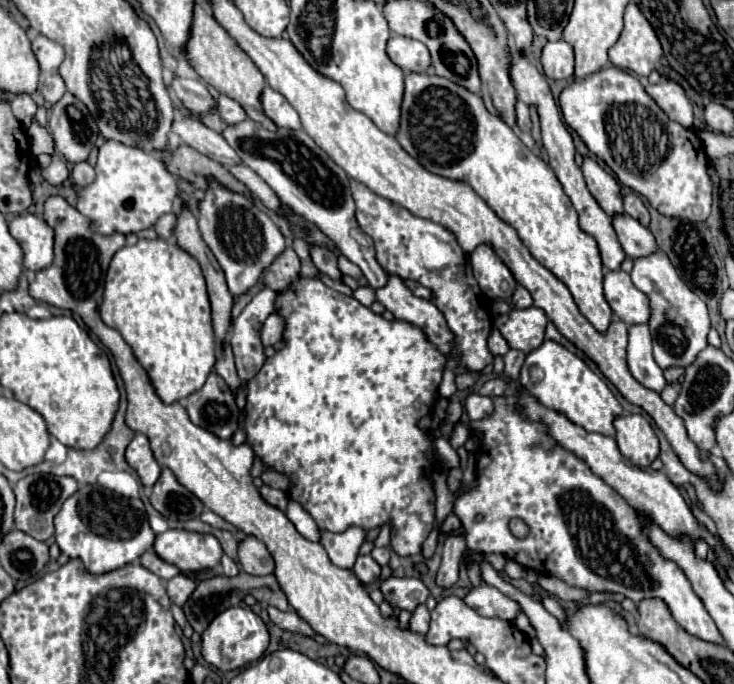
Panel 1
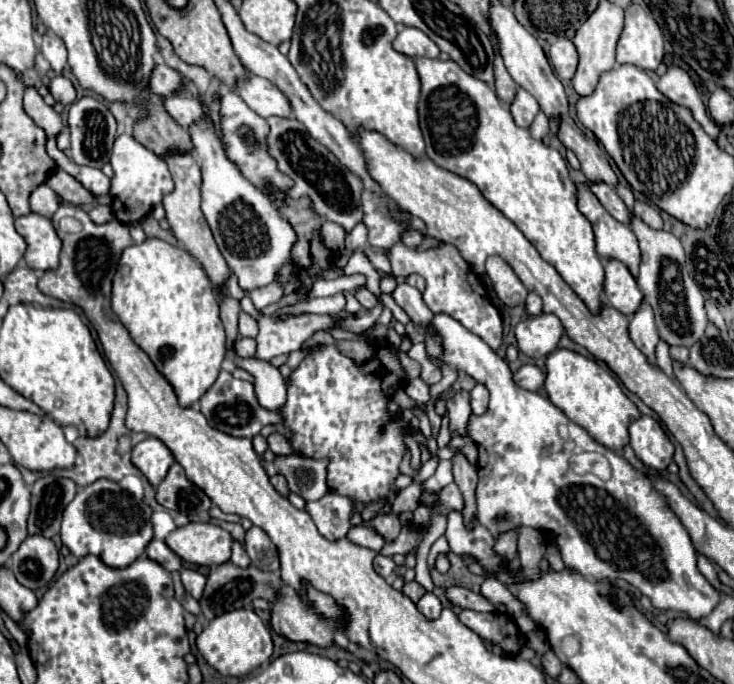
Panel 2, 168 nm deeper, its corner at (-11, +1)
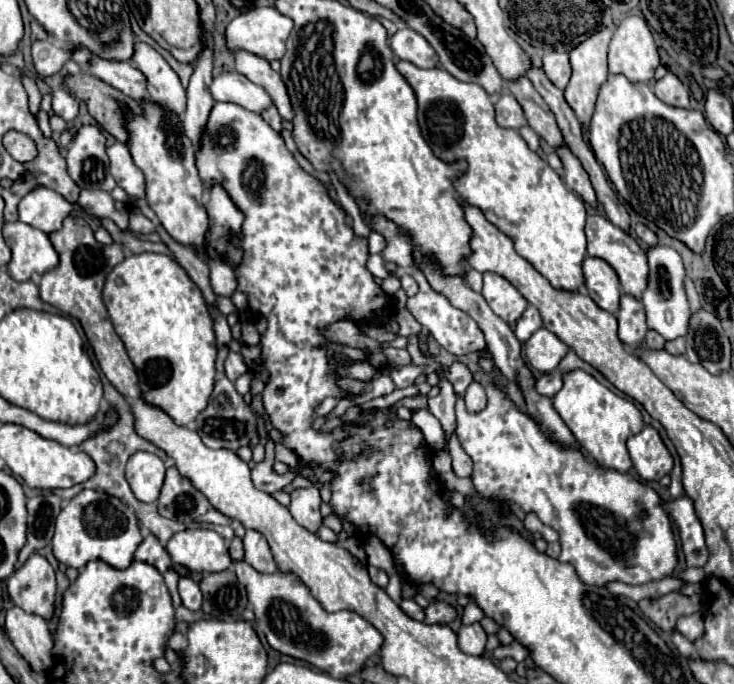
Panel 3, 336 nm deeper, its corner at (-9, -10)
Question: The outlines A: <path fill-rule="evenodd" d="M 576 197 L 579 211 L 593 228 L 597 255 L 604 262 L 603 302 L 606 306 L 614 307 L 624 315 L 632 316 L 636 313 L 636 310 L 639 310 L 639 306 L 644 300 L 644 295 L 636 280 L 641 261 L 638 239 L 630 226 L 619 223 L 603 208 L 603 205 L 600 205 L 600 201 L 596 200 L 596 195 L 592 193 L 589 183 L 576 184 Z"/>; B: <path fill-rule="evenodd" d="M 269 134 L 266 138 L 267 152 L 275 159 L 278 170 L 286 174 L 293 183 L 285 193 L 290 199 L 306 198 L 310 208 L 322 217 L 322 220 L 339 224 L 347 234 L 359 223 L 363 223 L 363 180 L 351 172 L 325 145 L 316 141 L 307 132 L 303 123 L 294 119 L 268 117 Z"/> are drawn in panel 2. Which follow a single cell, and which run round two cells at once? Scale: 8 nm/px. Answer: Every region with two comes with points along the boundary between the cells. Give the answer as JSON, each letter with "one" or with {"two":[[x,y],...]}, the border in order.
{"A":{"two":[[604,262],[615,258],[635,277]]},"B":"one"}

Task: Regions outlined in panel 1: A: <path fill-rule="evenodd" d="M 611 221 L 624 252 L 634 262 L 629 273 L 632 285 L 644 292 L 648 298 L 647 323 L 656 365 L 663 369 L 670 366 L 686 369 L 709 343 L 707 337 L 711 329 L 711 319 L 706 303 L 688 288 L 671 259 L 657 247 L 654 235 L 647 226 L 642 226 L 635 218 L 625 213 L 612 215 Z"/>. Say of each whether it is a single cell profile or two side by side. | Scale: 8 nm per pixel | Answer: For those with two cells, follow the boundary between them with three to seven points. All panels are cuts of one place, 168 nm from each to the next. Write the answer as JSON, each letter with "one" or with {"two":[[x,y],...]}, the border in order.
{"A":{"two":[[658,248],[645,254],[633,259]]}}

